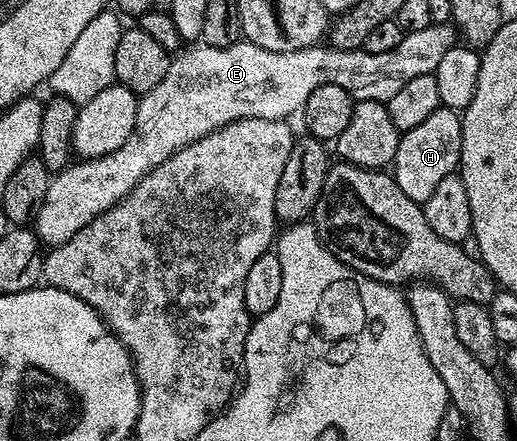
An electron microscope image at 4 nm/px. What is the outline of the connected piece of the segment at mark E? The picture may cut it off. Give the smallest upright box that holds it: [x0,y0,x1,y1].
[33,23,457,246]

